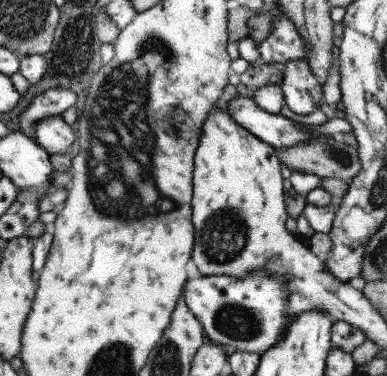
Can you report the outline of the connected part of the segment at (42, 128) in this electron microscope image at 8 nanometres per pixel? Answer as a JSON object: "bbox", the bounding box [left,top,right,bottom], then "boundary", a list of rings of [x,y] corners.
{"bbox":[34,115,73,156],"boundary":[[[51,115],[35,121],[34,142],[41,146],[48,156],[65,154],[73,143],[73,127],[67,125],[61,115]]]}

